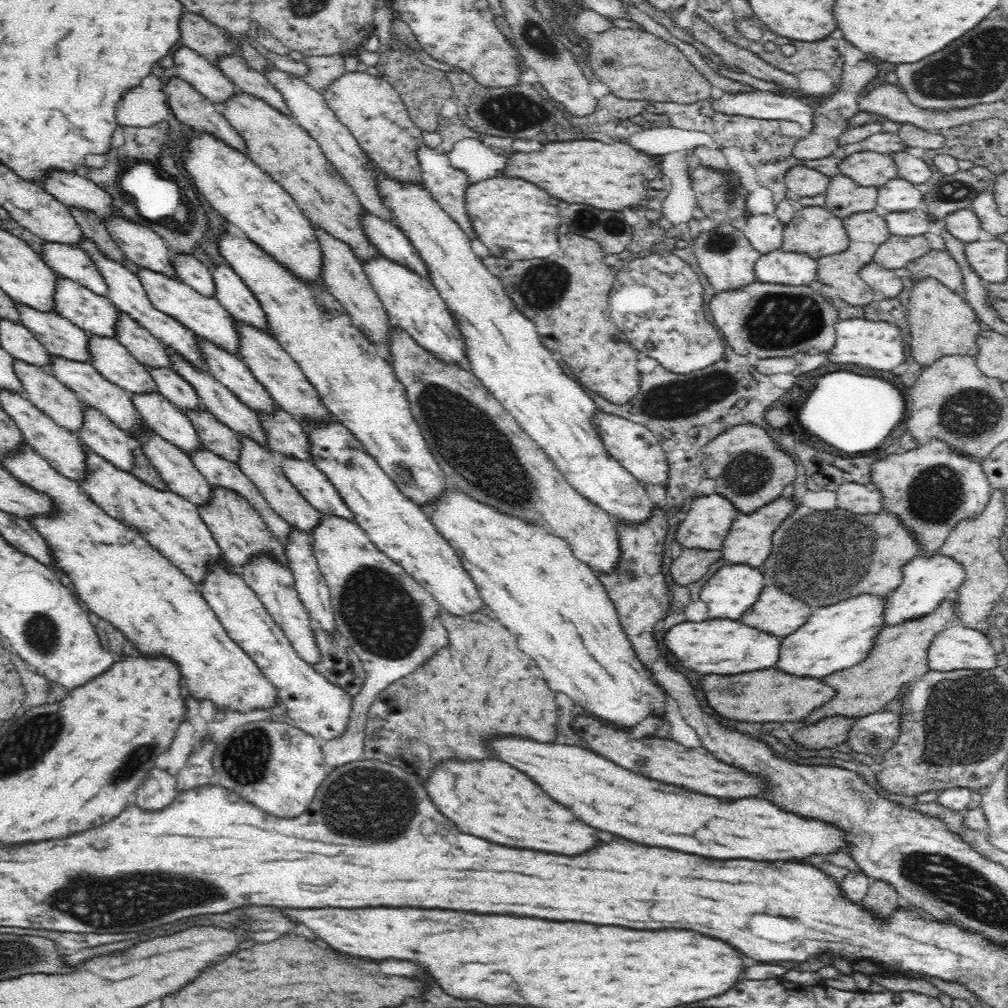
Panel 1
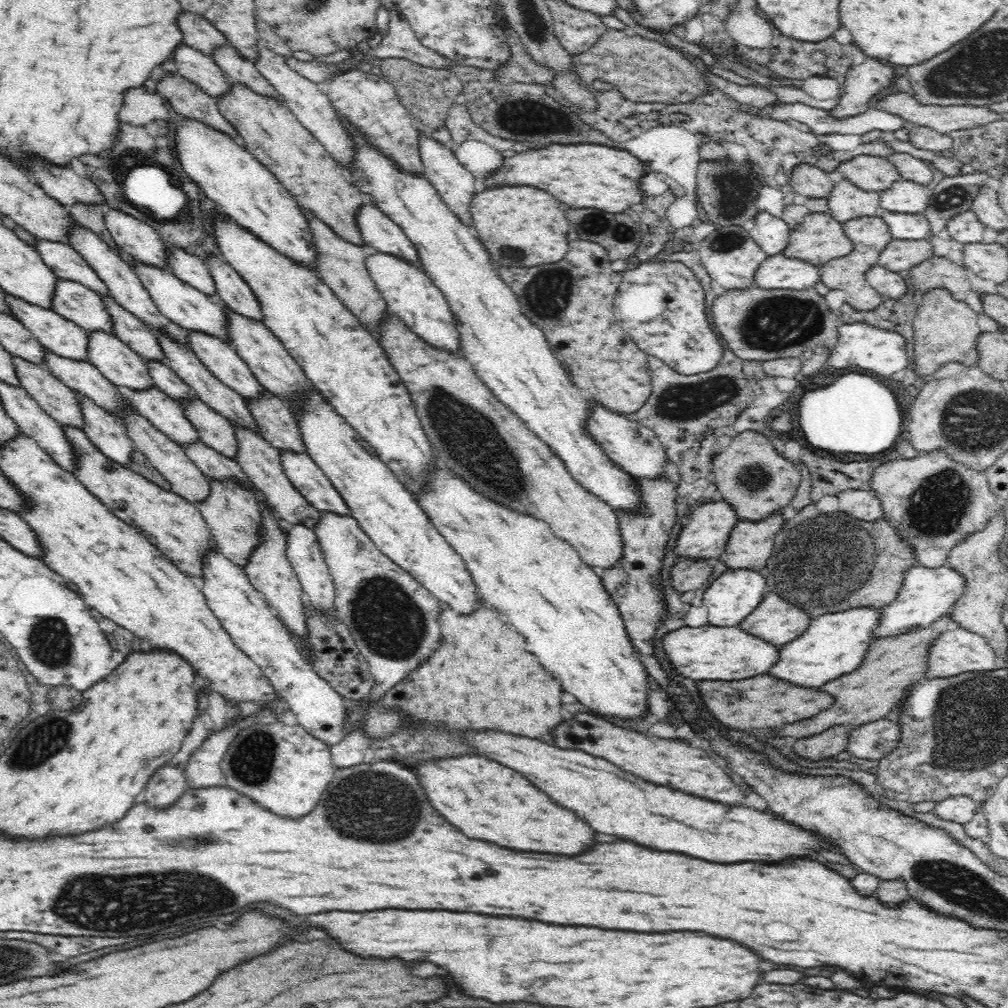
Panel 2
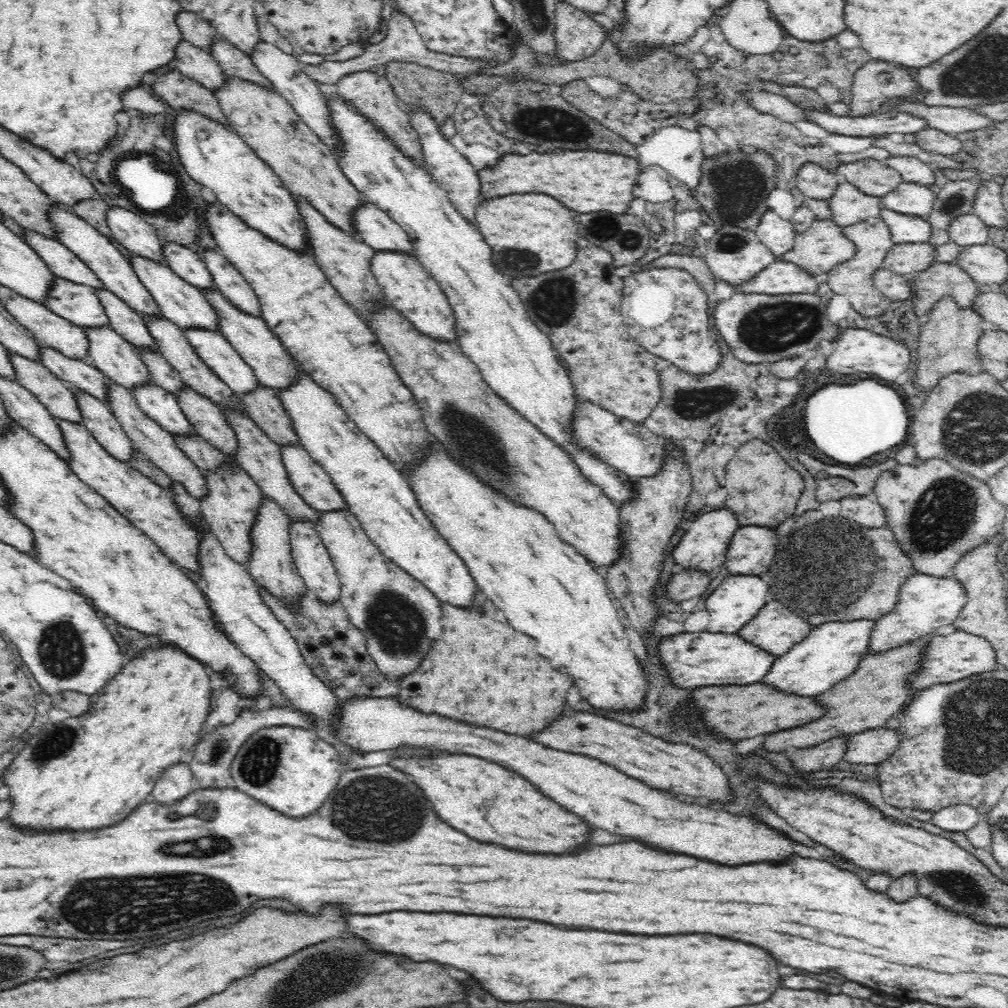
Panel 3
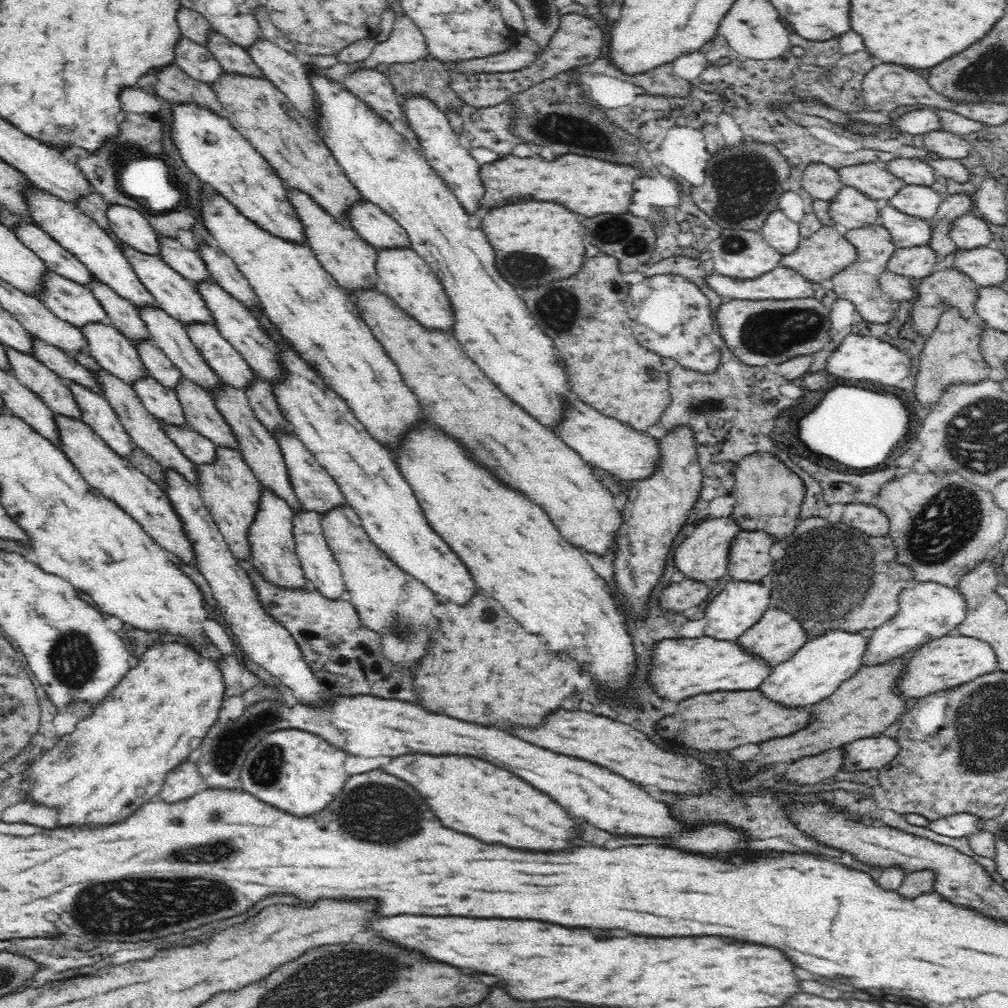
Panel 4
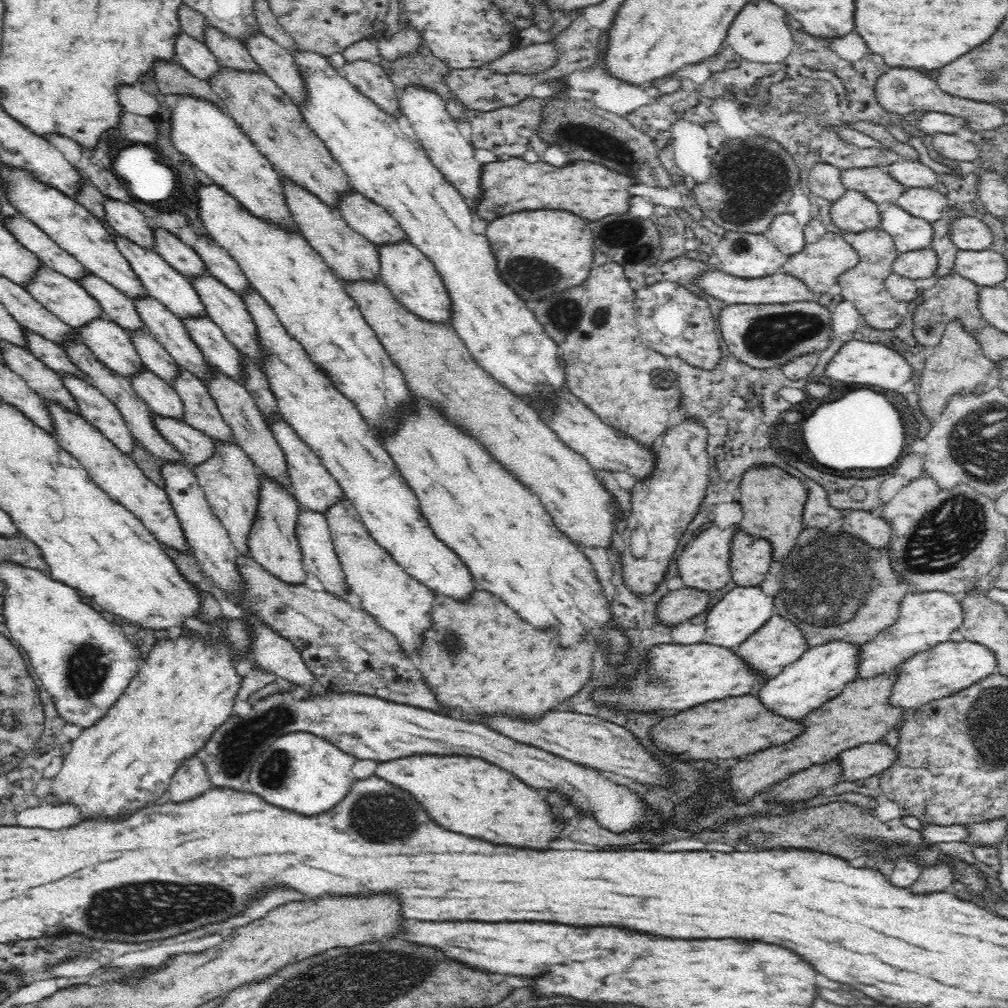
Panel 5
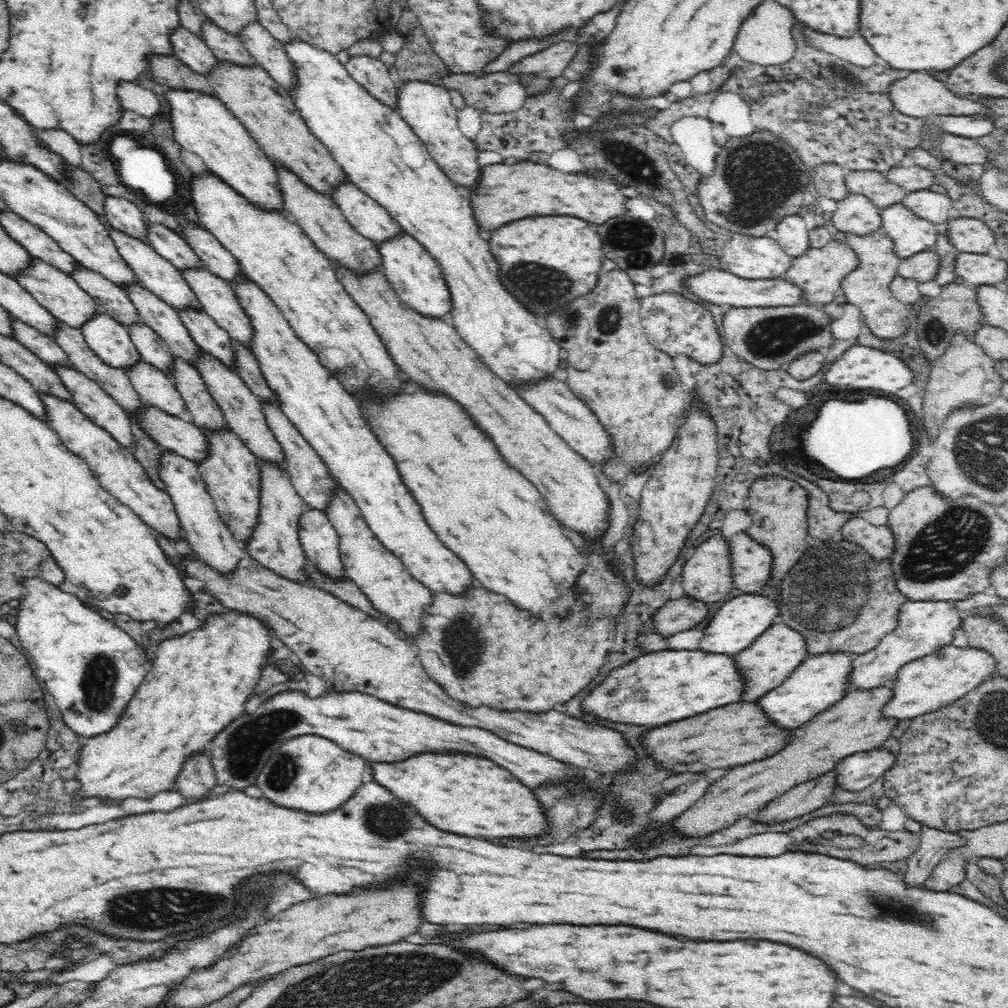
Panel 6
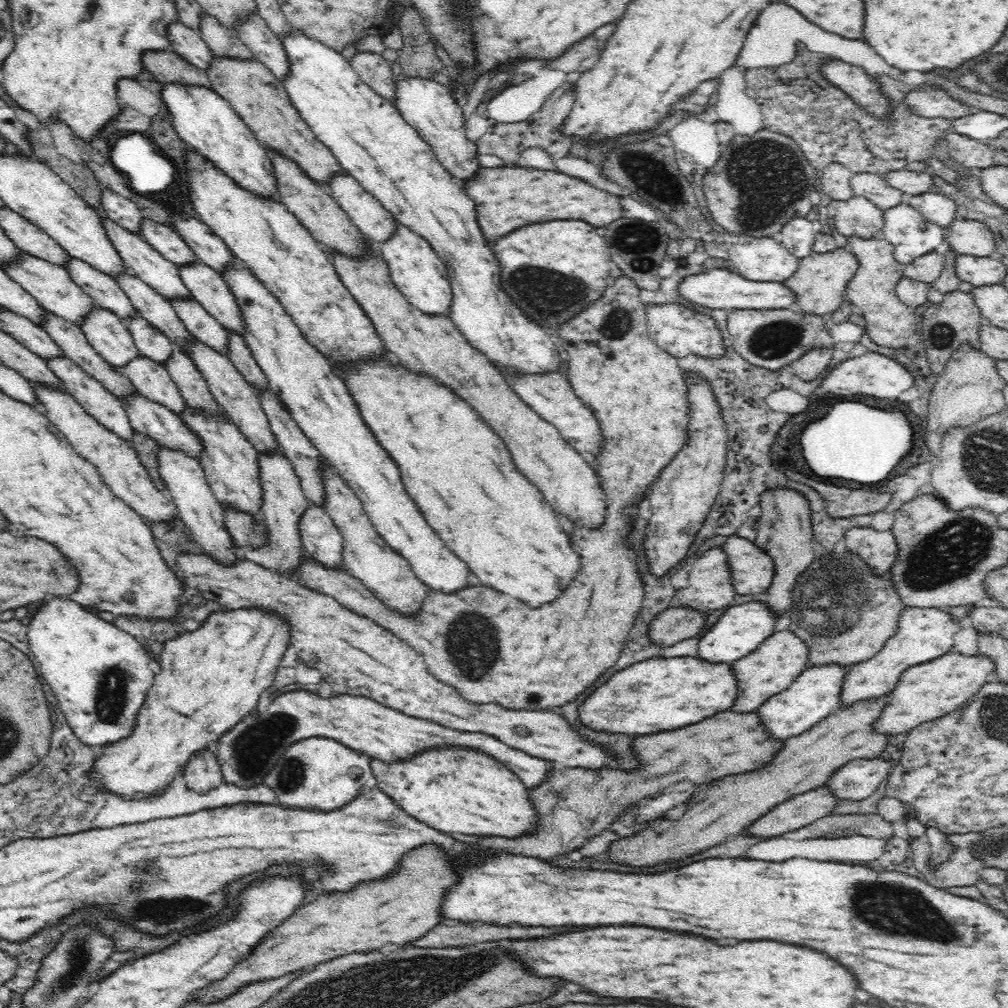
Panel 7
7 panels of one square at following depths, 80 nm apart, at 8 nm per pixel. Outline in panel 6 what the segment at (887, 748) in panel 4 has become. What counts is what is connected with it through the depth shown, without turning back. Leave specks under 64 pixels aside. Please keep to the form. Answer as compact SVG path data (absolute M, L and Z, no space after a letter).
M882 747L848 754L835 767L837 784L850 792L858 792L883 776L894 763L896 756Z

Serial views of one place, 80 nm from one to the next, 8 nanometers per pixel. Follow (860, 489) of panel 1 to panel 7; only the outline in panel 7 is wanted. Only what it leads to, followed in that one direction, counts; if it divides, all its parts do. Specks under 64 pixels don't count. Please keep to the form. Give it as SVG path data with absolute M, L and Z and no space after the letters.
M870 525L848 527L843 534L847 550L858 553L878 574L890 571L897 555L895 536L890 530L875 530Z

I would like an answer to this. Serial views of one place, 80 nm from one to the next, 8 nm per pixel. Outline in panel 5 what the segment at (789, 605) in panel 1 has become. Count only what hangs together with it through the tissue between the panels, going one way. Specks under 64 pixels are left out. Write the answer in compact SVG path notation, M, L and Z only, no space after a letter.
M773 612L752 634L749 634L737 647L736 653L744 658L744 661L762 671L767 680L774 678L783 666L794 662L808 648L806 637L802 629L792 619Z

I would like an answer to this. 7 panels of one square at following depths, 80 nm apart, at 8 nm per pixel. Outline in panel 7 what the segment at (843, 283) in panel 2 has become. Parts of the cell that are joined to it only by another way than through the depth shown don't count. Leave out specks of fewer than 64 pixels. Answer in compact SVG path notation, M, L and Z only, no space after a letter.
M877 235L872 238L850 236L846 247L856 255L859 266L845 286L845 295L854 309L864 316L864 328L876 345L904 349L916 340L918 319L915 308L905 305L895 293L896 284L904 277L904 265L894 257L894 246L883 236Z

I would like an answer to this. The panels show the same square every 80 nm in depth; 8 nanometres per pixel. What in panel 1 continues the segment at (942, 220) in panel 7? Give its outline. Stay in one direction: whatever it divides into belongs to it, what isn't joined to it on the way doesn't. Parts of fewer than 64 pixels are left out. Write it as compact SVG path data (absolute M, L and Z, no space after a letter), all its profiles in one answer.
M898 176L877 186L877 204L888 212L904 212L924 208L926 196L914 184Z

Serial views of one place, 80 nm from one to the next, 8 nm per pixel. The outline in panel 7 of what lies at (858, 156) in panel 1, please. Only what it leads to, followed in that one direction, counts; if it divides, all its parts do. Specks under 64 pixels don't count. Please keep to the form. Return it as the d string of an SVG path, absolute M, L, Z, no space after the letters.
M853 173L849 185L855 195L870 200L882 212L905 202L907 197L905 192L892 187L880 173Z

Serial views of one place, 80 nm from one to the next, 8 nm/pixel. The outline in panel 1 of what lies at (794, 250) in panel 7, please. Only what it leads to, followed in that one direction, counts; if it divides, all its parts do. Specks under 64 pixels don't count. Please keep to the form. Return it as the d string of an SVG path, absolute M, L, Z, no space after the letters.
M758 214L744 216L744 226L740 231L749 240L752 248L763 255L782 247L782 228L784 224L778 218L770 214Z

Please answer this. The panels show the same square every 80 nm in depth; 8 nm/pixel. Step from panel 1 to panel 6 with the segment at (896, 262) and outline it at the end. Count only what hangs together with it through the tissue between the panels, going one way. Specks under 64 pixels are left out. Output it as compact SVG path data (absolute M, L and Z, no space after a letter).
M933 249L901 259L898 276L916 280L919 284L935 280L940 260Z

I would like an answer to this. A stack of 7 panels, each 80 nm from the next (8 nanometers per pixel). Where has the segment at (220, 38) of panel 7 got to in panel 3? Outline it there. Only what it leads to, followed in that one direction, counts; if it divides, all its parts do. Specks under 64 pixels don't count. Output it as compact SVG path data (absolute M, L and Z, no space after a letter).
M214 40L210 53L228 78L239 78L255 83L260 88L273 90L272 83L258 70L250 55L242 52L228 41Z

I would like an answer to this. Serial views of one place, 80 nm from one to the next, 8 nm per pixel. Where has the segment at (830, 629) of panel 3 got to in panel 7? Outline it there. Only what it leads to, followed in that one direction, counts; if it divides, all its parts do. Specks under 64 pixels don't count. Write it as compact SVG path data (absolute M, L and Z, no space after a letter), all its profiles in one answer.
M834 661L817 665L809 664L796 675L794 682L788 685L786 690L770 696L764 704L761 704L758 708L759 716L763 719L766 729L772 733L772 737L786 740L792 735L800 734L809 726L818 724L822 718L826 718L828 714L832 714L838 706L841 706L848 668L848 665L834 663Z

